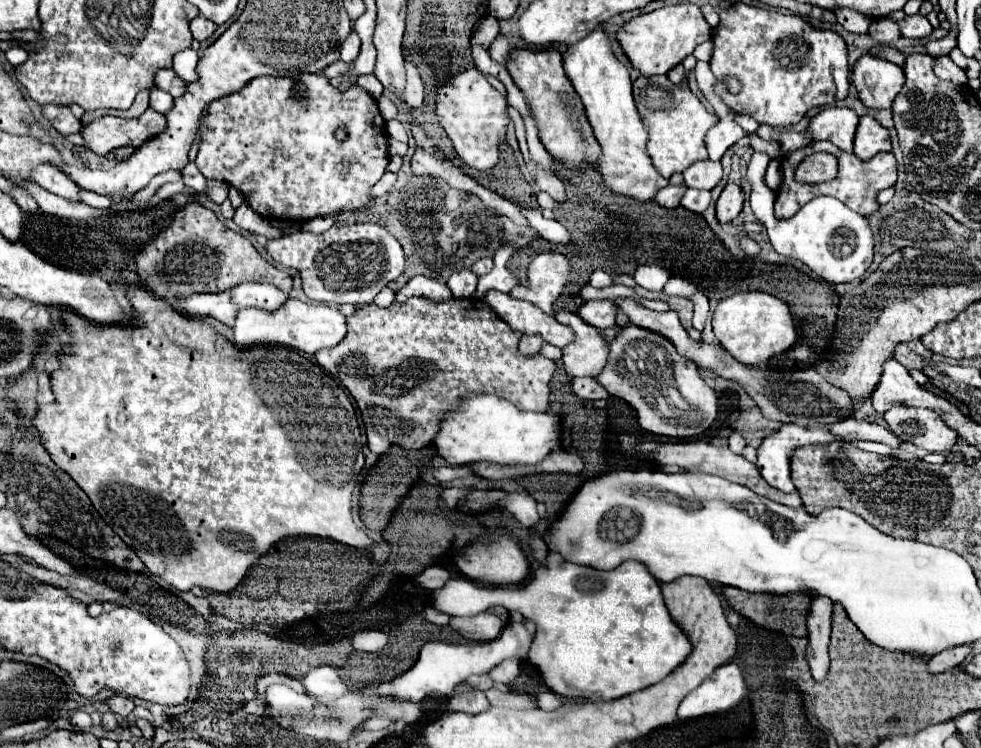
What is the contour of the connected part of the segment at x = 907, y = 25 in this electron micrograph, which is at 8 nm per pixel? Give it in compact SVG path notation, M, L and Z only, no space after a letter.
M906 15L902 21L898 21L900 35L906 39L922 39L932 33L932 25L926 17L922 15Z

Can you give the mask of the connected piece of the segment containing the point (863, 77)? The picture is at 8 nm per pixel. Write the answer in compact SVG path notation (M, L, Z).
M862 55L852 69L852 83L866 107L888 109L904 85L904 71L890 61Z

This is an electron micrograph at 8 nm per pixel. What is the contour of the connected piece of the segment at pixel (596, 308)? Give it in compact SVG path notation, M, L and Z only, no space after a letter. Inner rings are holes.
M586 301L578 309L578 317L596 329L606 329L610 325L616 325L616 311L618 309L612 301Z

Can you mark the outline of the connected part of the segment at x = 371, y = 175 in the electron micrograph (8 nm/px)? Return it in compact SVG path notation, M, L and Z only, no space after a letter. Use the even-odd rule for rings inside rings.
M304 73L304 75L296 75L296 77L254 77L252 81L248 81L240 91L230 93L228 97L214 101L208 107L208 115L202 121L200 127L202 135L200 135L200 147L198 147L198 155L196 155L196 167L200 169L200 173L208 179L216 179L216 181L224 181L228 185L232 185L234 189L238 189L244 195L244 201L262 217L266 219L300 219L300 221L308 221L312 217L320 217L320 215L328 215L328 213L338 213L338 211L356 211L362 207L368 207L374 199L370 197L370 189L378 183L378 179L384 175L384 169L388 165L388 151L386 151L386 129L384 129L384 119L378 111L378 105L374 101L374 97L364 91L362 87L354 85L348 91L340 93L336 87L330 85L330 81L326 77L322 77L320 73ZM338 127L346 127L348 131L348 139L344 143L338 143L334 137L334 129Z

